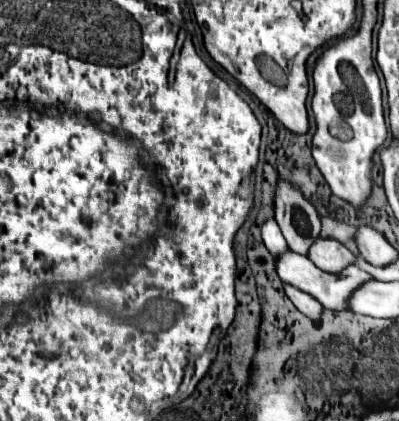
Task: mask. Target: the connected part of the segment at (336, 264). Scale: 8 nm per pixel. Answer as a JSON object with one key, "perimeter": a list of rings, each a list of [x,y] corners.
{"perimeter":[[[314,239],[312,247],[308,249],[308,259],[318,267],[328,273],[338,273],[350,263],[356,261],[356,255],[352,255],[342,243],[336,239]]]}

